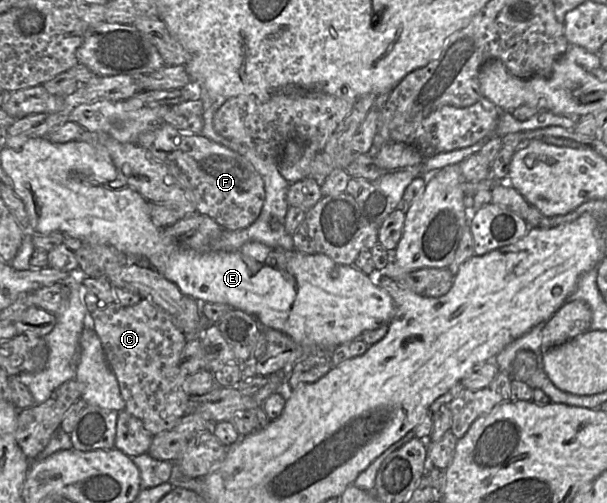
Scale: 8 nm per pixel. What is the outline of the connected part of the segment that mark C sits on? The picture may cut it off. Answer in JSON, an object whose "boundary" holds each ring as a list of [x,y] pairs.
{"boundary":[[[141,299],[132,306],[111,303],[91,312],[89,326],[98,335],[108,364],[115,374],[125,410],[140,419],[153,436],[173,428],[189,412],[189,399],[184,392],[183,383],[188,375],[181,372],[180,354],[187,343],[187,336],[172,322],[168,314],[147,299]]]}

